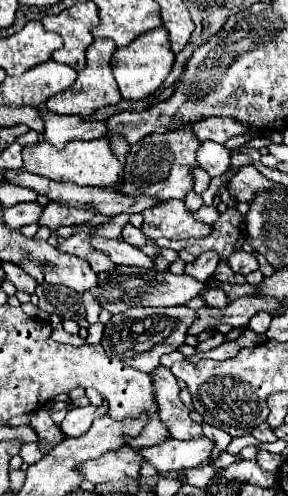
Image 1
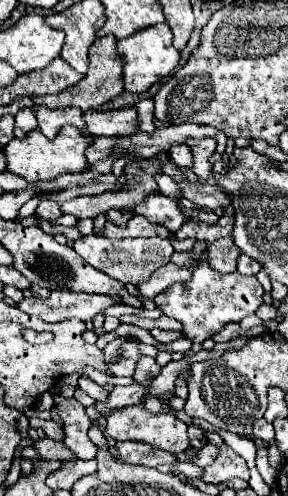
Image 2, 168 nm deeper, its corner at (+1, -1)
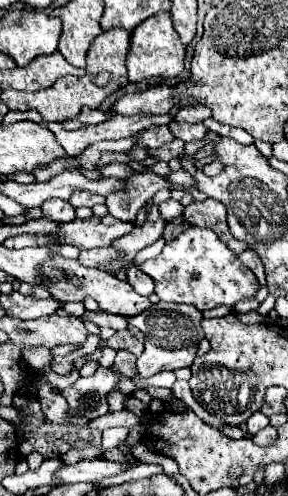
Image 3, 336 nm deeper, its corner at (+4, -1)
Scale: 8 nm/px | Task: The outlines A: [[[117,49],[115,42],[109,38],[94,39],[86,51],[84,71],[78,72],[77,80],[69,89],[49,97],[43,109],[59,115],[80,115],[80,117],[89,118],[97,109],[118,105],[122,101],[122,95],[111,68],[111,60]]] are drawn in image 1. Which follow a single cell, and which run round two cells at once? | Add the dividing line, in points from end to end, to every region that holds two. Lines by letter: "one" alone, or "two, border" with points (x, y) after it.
A: one

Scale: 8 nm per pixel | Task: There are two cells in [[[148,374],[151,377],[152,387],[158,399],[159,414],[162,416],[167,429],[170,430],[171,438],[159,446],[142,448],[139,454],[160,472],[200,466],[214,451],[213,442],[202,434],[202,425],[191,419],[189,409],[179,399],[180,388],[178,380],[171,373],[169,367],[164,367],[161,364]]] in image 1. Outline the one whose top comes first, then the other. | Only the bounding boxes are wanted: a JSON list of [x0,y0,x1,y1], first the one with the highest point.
[[151,364,202,441],[139,434,213,472]]

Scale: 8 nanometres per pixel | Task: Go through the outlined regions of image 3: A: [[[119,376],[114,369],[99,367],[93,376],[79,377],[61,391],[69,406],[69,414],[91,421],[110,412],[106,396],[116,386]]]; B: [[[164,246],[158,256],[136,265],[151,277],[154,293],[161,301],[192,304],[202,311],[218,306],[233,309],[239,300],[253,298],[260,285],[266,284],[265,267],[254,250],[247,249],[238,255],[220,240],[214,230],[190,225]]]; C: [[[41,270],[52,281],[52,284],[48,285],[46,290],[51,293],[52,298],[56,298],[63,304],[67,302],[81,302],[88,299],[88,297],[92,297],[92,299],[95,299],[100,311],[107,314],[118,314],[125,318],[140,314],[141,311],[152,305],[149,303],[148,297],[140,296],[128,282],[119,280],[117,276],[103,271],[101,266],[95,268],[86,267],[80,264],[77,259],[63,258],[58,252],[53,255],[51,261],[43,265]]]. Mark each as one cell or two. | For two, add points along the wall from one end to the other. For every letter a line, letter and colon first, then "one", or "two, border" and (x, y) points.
A: one
B: two, border (239, 255), (240, 261), (260, 284)
C: one

